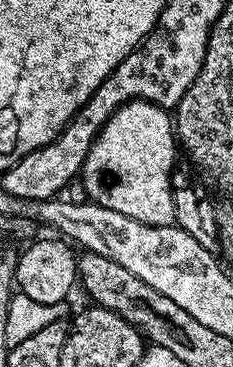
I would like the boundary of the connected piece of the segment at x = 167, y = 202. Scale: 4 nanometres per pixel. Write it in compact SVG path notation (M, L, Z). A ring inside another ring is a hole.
M130 101L125 103L117 111L113 111L113 115L105 123L105 127L101 127L101 131L97 135L97 139L93 143L93 147L89 147L89 155L83 163L83 172L81 174L81 182L83 181L83 189L88 198L94 201L96 205L101 207L109 207L109 211L121 211L121 215L129 215L129 219L137 219L146 225L169 225L174 222L175 212L173 211L173 191L171 190L171 174L176 172L175 165L175 149L177 153L177 138L173 132L173 117L166 109L162 109L159 105L154 105L148 101Z

